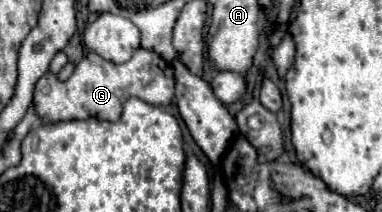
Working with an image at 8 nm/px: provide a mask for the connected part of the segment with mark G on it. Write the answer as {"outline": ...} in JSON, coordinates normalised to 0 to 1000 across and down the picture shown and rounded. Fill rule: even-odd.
{"outline":[[[364,226],[348,274],[327,302],[296,302],[270,283],[259,255],[233,245],[202,311],[175,387],[154,387],[144,349],[118,340],[97,387],[86,491],[102,547],[149,566],[223,566],[223,557],[264,557],[280,575],[306,575],[317,547],[317,509],[338,453],[359,453],[401,500],[437,500],[458,453],[458,349],[453,311],[411,264],[401,236]]]}

